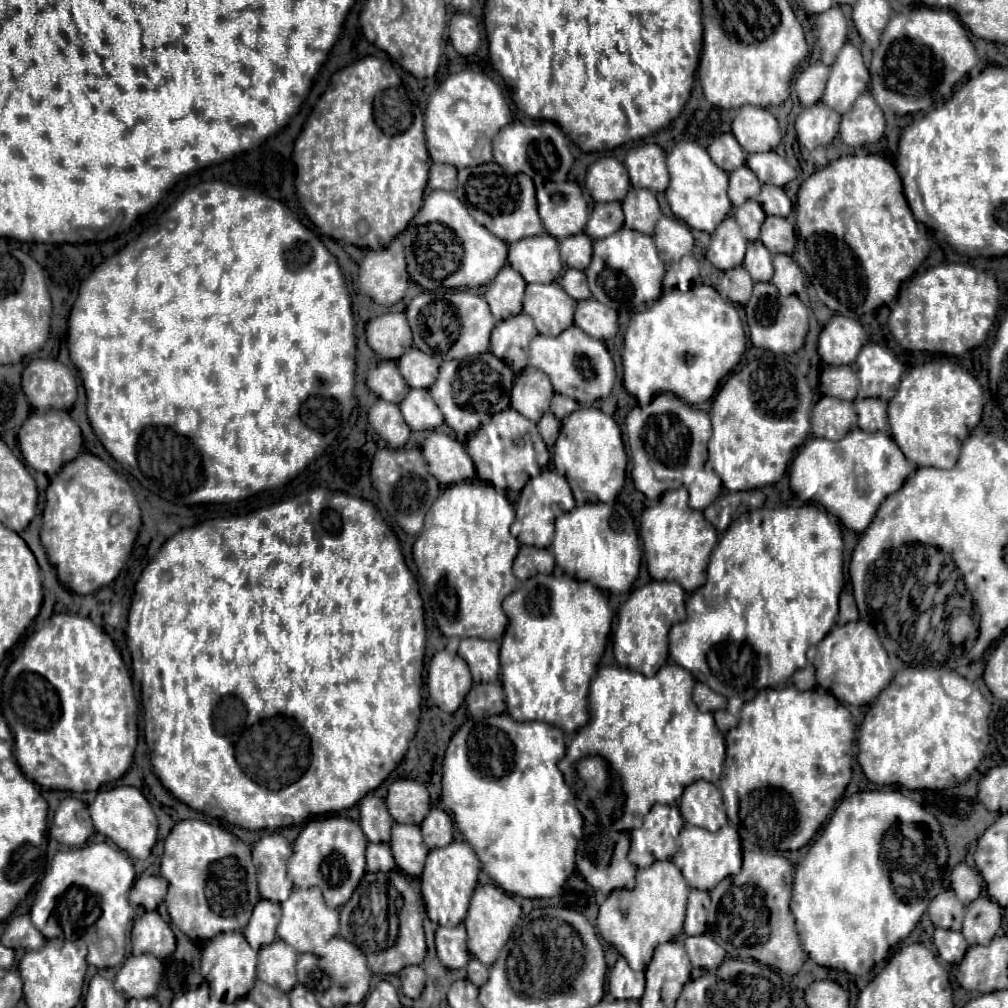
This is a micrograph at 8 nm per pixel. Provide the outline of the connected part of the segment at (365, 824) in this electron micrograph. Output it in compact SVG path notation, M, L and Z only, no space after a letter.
M367 795L359 803L359 825L371 843L387 843L391 837L393 817L387 811L387 805L381 797Z

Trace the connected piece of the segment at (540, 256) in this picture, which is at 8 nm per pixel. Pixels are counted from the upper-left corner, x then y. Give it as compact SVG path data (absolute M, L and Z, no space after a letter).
M547 233L525 237L509 245L507 261L527 283L553 283L563 269L557 245L557 239Z

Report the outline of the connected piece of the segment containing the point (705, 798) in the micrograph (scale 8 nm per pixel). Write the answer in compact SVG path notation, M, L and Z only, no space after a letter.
M697 781L689 785L679 801L679 809L689 825L697 825L709 831L717 831L727 825L721 791L713 783Z

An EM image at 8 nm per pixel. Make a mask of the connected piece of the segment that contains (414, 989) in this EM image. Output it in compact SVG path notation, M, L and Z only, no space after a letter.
M409 965L399 973L403 993L411 999L419 999L423 987L425 987L425 971L419 965Z

